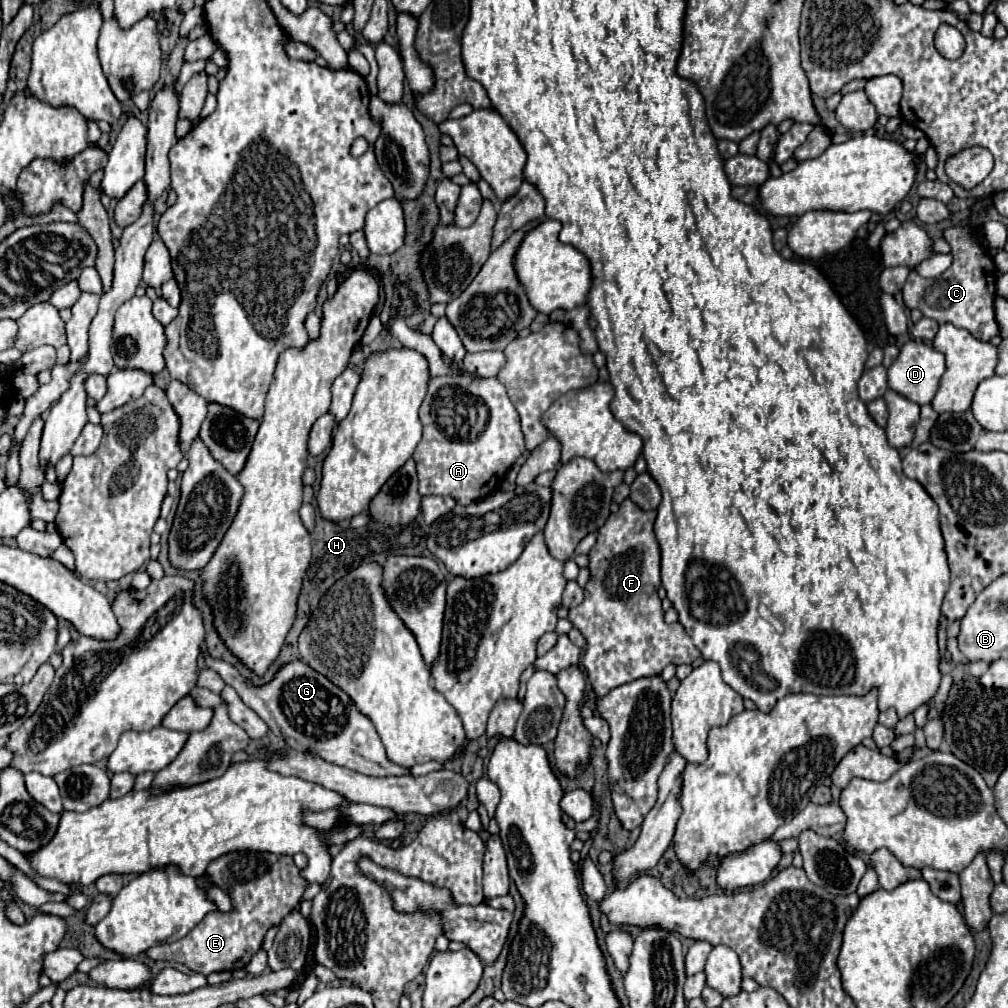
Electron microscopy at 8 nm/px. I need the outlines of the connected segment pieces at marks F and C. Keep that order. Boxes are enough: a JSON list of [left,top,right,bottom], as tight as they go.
[[568,499,700,697],[904,227,998,341]]

